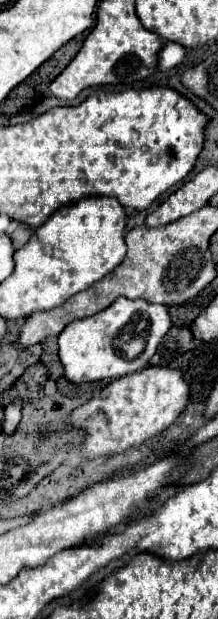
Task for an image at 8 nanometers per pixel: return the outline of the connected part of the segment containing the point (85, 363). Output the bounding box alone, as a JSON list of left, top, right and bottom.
[58,297,172,383]

